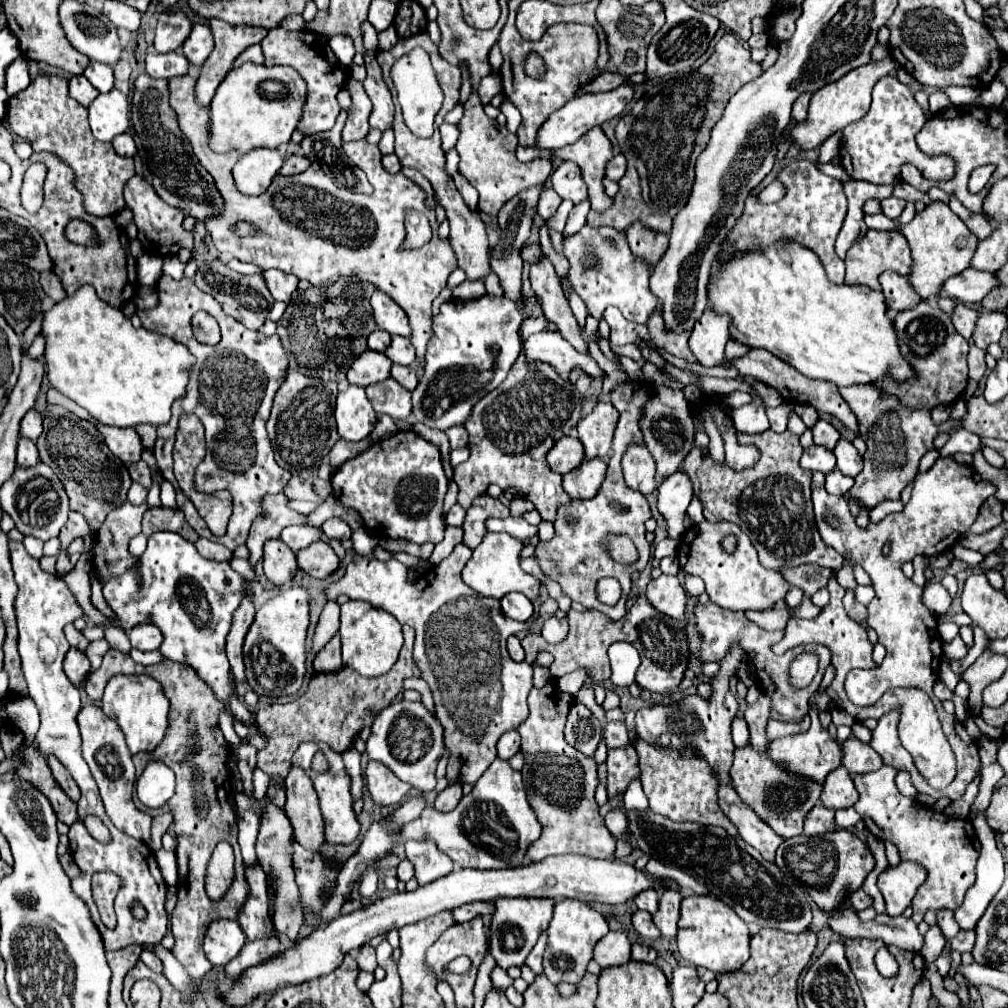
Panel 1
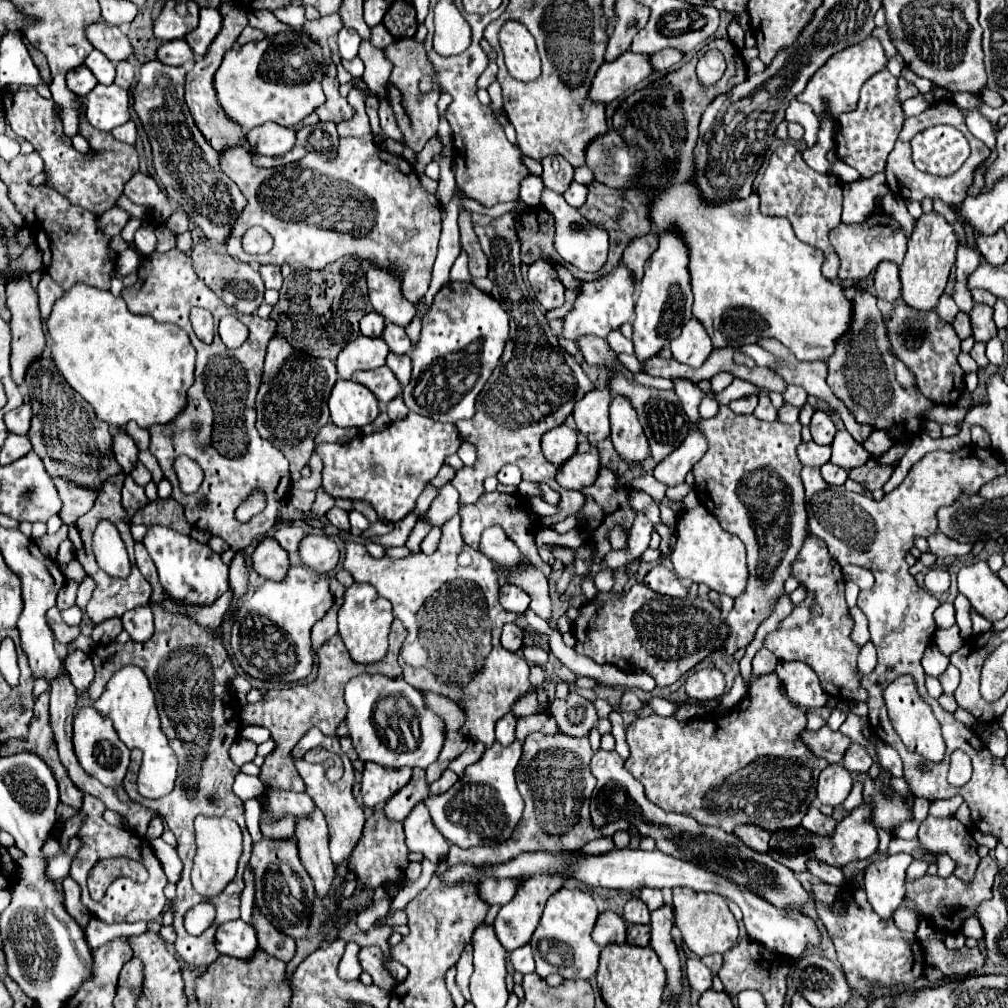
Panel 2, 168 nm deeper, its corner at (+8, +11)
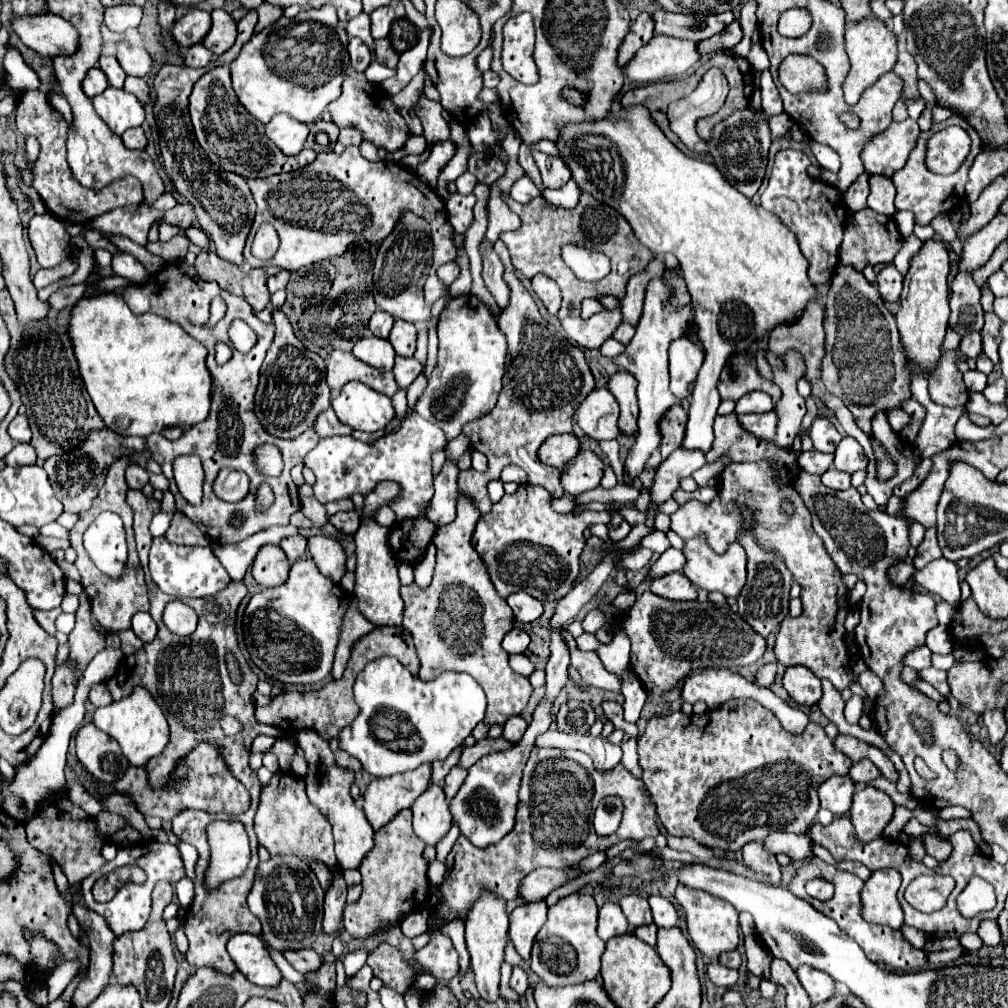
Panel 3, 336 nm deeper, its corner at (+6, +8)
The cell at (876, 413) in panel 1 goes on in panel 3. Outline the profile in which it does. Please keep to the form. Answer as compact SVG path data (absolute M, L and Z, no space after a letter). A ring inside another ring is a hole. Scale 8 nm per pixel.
M836 267L830 285L832 287L826 297L826 357L822 361L822 381L832 395L840 397L846 403L858 427L868 433L870 421L876 411L900 409L902 401L912 397L908 373L904 373L904 353L900 353L900 335L894 315L886 309L878 289L870 285L862 273L854 271L852 267Z

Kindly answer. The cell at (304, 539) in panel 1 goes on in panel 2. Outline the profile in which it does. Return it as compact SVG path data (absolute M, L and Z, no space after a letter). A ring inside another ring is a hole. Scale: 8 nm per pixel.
M282 526L276 530L274 538L286 552L296 552L300 540L304 538L304 530L300 526Z

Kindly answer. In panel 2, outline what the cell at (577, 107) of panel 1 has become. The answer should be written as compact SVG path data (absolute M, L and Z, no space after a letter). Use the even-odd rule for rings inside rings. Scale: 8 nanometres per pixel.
M626 50L612 62L604 62L594 78L590 98L600 102L612 102L628 88L640 84L654 72L650 64L650 54Z

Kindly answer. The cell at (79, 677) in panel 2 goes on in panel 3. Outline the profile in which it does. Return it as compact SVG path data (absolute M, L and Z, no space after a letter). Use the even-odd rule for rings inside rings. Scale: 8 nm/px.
M96 683L96 685L92 685L92 687L90 687L88 701L90 701L94 707L102 707L102 705L112 703L112 697L110 697L108 689L106 689L102 683Z

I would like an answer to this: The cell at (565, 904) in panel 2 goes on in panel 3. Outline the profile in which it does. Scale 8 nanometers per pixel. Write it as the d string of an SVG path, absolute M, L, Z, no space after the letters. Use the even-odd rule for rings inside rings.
M584 893L562 897L556 905L548 909L548 921L536 935L530 969L538 977L542 977L546 985L552 987L576 985L580 981L594 979L600 971L600 955L604 951L604 941L596 935L596 919L598 905L594 897Z

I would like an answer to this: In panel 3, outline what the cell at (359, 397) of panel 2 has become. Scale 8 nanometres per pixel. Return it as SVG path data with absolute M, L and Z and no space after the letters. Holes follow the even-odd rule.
M356 381L342 387L338 397L332 399L332 409L342 423L368 433L384 429L394 417L392 403L386 395Z

